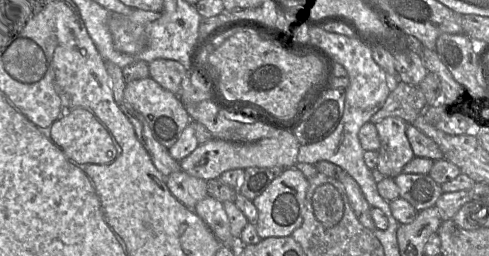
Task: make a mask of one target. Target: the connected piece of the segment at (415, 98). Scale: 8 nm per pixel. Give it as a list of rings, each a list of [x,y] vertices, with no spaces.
[[[392,81],[392,90],[383,107],[370,119],[378,123],[387,117],[400,117],[412,124],[427,108],[427,101],[418,86],[409,85],[402,81]]]

